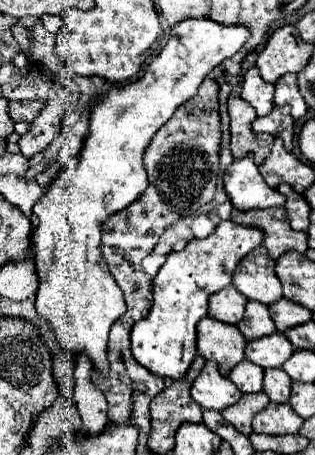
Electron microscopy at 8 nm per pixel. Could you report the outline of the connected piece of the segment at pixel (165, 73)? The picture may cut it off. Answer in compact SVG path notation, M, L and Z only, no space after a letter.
M188 18L176 24L170 32L168 44L150 62L146 74L140 80L124 88L110 88L108 94L92 106L88 134L84 138L84 146L80 150L76 168L69 170L69 164L65 165L54 176L48 190L40 196L40 202L36 202L36 206L32 208L32 212L38 216L38 226L32 234L36 246L36 270L40 276L40 286L36 290L36 310L42 318L50 322L58 342L68 352L88 354L92 364L102 372L108 372L108 332L116 318L120 318L126 312L126 304L122 298L122 290L108 272L108 266L100 252L100 228L108 216L128 208L148 188L148 176L144 170L142 156L152 136L172 118L172 114L182 102L190 100L198 92L198 86L206 78L206 74L214 70L218 64L222 64L226 58L232 58L248 38L250 32L244 26L222 26L210 18Z

